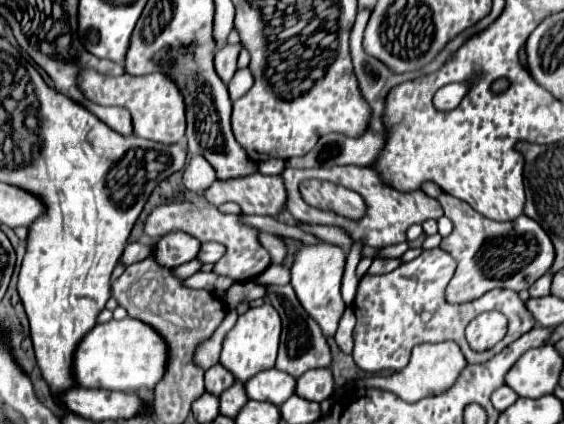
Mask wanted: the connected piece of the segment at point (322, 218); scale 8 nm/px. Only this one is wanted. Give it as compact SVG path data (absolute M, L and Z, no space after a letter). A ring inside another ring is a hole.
M328 167L328 169L284 169L282 173L284 183L286 183L286 191L288 191L288 211L306 225L334 225L338 229L342 229L344 233L348 233L354 241L362 241L362 245L366 247L386 247L386 245L394 245L394 243L404 243L406 241L406 229L414 223L424 223L428 219L437 220L442 215L442 207L436 199L428 197L424 191L412 191L412 193L400 193L392 187L386 187L378 173L372 167ZM304 179L330 179L334 183L340 183L348 189L358 191L368 207L368 213L364 219L360 221L348 221L344 217L336 217L334 213L324 213L318 209L312 209L310 205L304 203L304 199L300 197L298 185Z

